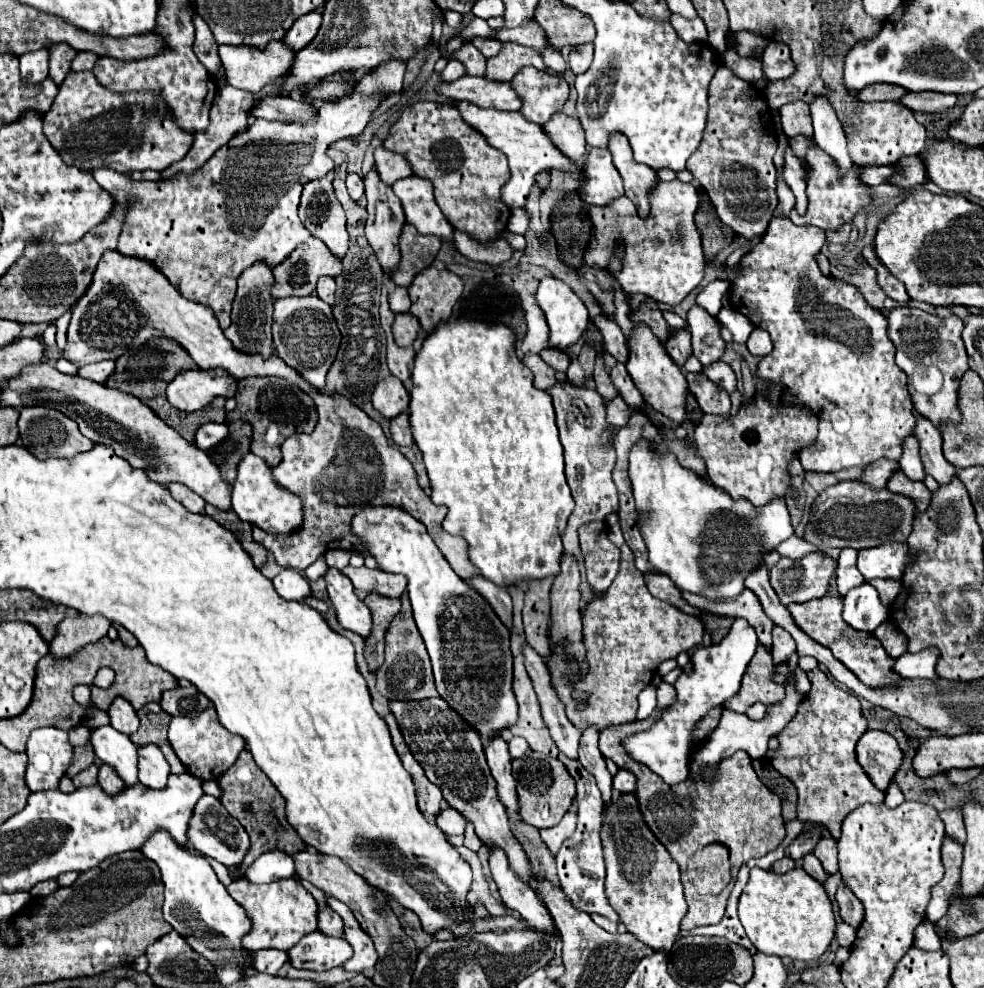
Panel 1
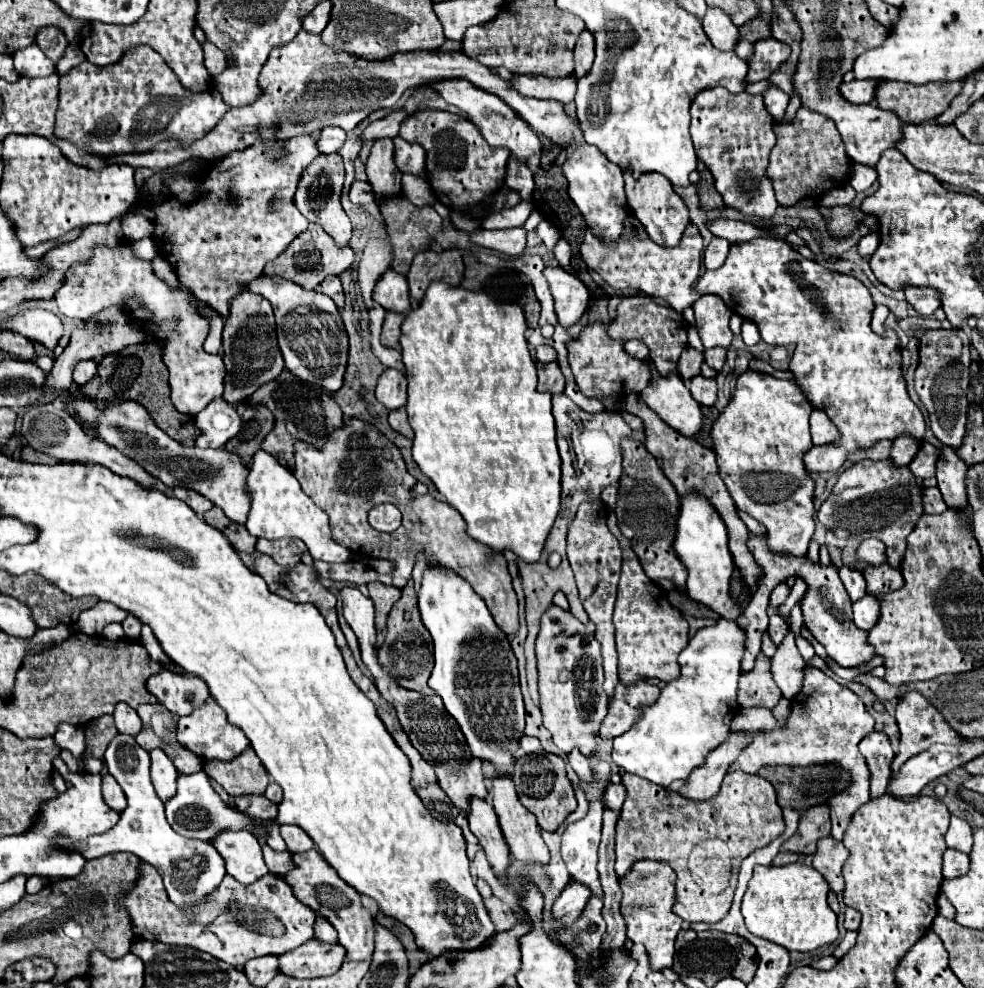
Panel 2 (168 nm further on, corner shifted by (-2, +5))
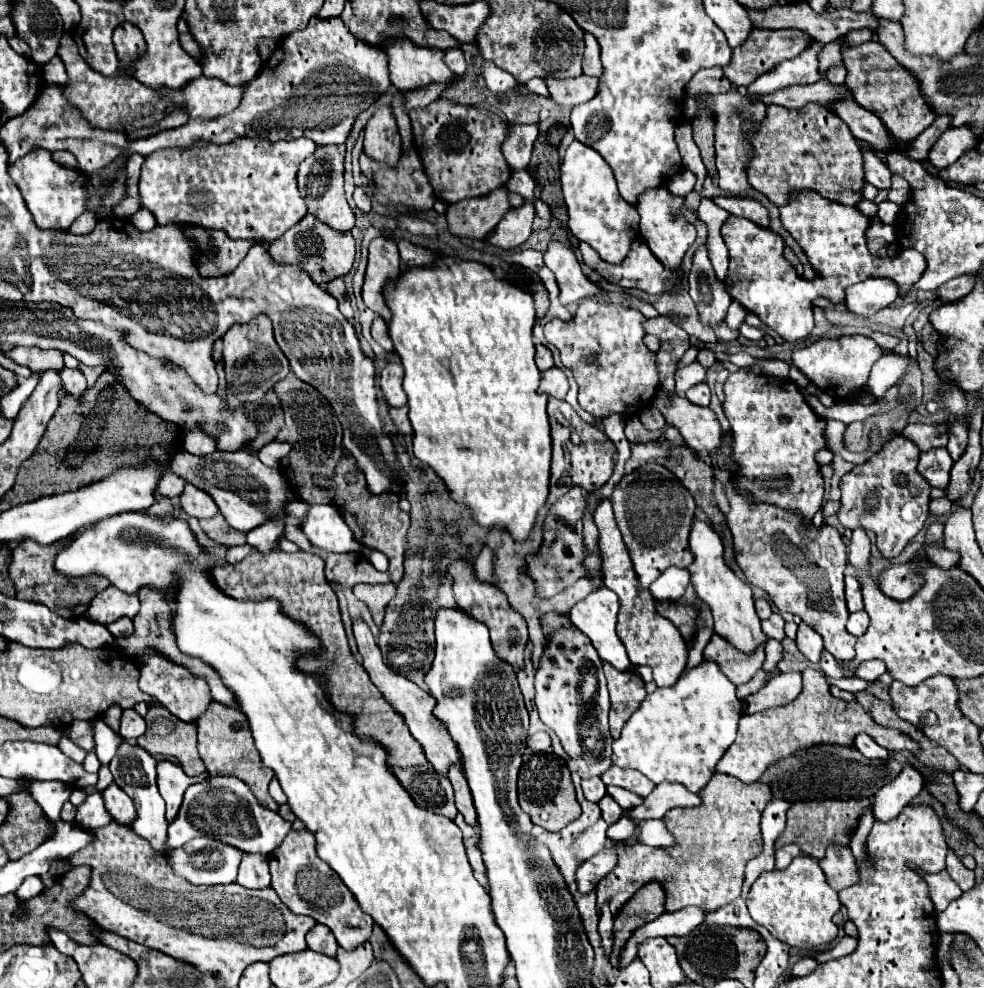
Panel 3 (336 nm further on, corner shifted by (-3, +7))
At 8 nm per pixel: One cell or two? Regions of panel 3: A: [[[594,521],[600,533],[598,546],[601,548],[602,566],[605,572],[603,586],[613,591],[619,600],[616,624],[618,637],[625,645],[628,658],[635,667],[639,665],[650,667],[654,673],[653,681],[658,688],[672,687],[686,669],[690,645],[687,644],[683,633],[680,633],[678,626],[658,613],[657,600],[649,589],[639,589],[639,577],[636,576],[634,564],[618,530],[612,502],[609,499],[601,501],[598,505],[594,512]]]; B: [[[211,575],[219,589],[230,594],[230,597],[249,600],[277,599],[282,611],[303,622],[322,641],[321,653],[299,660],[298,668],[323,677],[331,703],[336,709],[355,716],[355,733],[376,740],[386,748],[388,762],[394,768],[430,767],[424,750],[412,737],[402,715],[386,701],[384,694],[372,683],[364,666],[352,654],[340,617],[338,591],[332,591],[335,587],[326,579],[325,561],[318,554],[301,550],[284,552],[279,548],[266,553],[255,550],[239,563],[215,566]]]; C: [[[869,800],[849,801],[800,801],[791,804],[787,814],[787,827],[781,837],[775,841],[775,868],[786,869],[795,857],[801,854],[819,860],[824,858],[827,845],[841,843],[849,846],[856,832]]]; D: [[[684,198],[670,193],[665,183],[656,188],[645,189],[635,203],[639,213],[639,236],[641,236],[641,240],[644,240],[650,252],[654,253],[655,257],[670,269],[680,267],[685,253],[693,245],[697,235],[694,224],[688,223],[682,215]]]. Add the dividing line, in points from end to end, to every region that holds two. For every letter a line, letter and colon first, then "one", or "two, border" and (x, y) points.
A: one
B: one
C: two, border (775, 850), (788, 843), (793, 843), (801, 853)
D: one

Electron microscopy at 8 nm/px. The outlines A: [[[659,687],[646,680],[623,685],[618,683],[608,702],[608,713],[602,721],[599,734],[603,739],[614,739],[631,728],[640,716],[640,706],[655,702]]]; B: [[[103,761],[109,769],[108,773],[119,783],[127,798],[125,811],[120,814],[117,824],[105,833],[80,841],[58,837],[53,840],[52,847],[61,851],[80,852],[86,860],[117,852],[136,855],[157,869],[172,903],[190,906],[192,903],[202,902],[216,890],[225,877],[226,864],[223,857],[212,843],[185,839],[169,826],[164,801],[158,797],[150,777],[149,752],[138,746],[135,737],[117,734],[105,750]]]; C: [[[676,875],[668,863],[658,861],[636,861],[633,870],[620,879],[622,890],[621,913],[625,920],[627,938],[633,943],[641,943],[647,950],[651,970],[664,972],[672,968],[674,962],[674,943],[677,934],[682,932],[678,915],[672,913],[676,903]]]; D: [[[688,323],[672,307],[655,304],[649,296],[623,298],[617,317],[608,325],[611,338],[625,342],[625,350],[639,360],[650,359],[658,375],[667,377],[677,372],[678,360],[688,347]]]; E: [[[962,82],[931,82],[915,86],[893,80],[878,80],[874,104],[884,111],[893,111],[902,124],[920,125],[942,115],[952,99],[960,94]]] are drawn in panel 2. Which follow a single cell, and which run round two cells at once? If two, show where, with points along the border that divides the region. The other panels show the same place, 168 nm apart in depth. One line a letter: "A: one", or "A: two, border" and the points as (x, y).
A: one
B: one
C: one
D: two, border (625, 342), (628, 339), (639, 339), (649, 349), (649, 358)
E: one

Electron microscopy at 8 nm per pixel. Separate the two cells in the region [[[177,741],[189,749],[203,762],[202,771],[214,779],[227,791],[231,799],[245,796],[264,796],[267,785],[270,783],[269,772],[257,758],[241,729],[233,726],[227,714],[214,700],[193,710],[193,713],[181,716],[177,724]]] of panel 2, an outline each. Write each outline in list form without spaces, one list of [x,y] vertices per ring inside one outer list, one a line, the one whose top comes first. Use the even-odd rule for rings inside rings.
[[[207,700],[206,703],[197,707],[197,710],[193,710],[190,715],[181,716],[178,719],[176,734],[178,743],[197,755],[202,762],[229,761],[250,746],[249,739],[245,737],[241,729],[230,723],[226,712],[214,700]]]
[[[251,746],[229,761],[203,762],[202,771],[217,781],[231,799],[264,796],[271,780],[269,772]]]

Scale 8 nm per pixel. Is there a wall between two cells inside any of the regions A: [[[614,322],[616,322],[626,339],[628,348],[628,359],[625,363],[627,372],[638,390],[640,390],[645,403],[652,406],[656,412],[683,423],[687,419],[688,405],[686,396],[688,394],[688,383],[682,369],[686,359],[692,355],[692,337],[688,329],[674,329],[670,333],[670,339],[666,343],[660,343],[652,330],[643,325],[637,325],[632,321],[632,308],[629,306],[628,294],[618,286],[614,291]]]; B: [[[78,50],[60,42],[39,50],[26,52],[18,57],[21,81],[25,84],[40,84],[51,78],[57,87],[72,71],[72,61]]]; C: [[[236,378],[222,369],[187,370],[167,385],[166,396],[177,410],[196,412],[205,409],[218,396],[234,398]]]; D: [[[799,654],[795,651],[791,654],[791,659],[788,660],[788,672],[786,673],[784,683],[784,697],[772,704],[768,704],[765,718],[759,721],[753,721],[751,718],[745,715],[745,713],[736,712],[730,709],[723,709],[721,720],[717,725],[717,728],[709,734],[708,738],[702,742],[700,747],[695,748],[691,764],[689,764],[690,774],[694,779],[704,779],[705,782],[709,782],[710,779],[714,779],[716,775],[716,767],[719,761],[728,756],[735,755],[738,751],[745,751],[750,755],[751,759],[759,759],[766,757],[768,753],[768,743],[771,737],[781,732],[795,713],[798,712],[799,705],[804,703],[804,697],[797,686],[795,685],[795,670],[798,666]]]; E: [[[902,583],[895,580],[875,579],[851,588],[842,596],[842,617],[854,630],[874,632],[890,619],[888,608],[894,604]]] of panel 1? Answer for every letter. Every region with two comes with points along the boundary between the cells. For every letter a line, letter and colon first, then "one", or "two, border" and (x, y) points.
A: two, border (664, 343), (663, 347), (666, 353), (681, 367)
B: two, border (50, 46), (48, 61), (48, 76)
C: one
D: one
E: two, border (870, 582), (876, 590), (880, 601), (887, 608)

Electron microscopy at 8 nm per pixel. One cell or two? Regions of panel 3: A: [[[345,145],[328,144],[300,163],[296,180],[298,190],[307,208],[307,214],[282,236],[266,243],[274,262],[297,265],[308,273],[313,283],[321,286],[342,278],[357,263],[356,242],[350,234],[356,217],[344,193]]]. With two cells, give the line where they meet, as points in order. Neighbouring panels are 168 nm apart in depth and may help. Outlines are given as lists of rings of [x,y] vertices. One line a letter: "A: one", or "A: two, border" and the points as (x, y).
A: two, border (307, 214), (312, 214), (335, 230), (349, 232)

